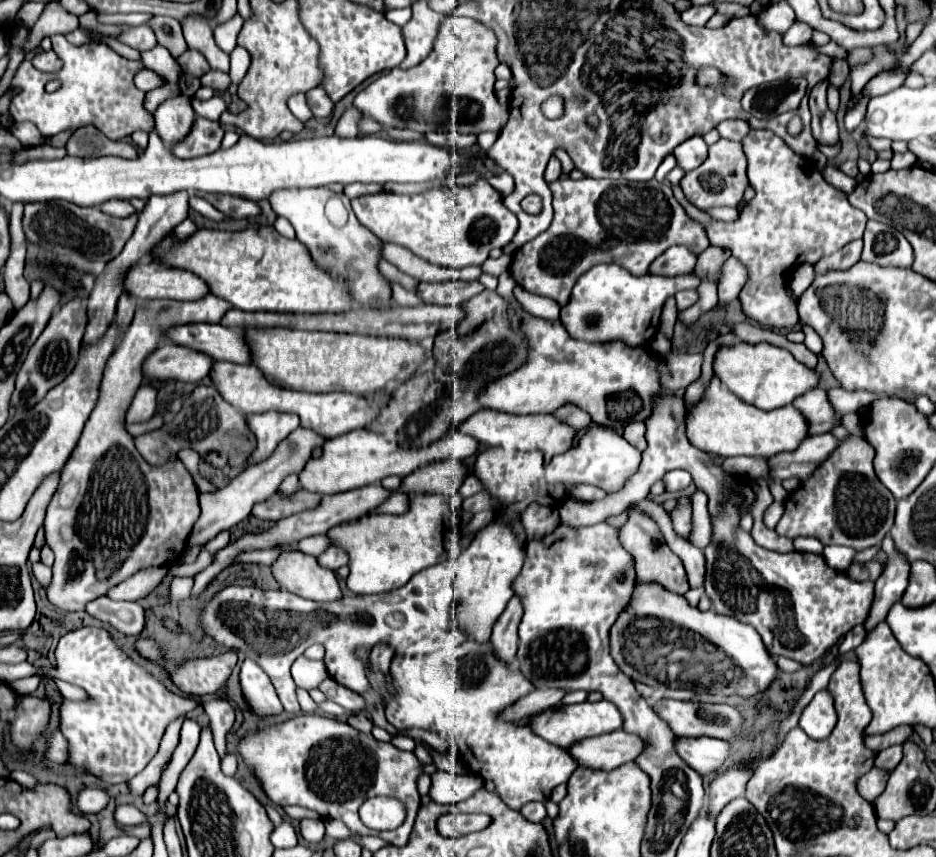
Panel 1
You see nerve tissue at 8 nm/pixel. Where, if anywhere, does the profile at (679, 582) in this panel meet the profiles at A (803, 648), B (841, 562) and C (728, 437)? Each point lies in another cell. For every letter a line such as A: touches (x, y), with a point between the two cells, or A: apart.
A: touches (629, 505)
B: apart
C: apart

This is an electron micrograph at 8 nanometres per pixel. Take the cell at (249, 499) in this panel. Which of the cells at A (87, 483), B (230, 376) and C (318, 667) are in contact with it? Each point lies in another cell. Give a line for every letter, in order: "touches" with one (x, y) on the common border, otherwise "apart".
A: touches (193, 523)
B: touches (314, 431)
C: apart

